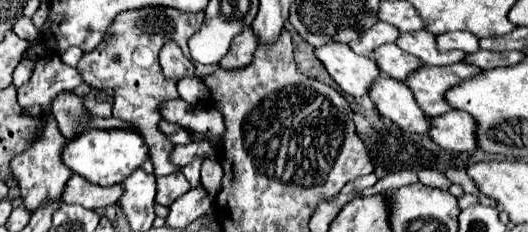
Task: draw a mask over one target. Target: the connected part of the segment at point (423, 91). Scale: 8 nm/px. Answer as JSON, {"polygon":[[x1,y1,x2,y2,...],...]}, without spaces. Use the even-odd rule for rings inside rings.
{"polygon":[[466,62,450,66,420,66,418,70,414,70,414,74,408,76,404,84,412,90,414,100,420,104,426,116,438,116,452,110,444,100,446,90,460,80,474,76,476,72,480,70]]}

